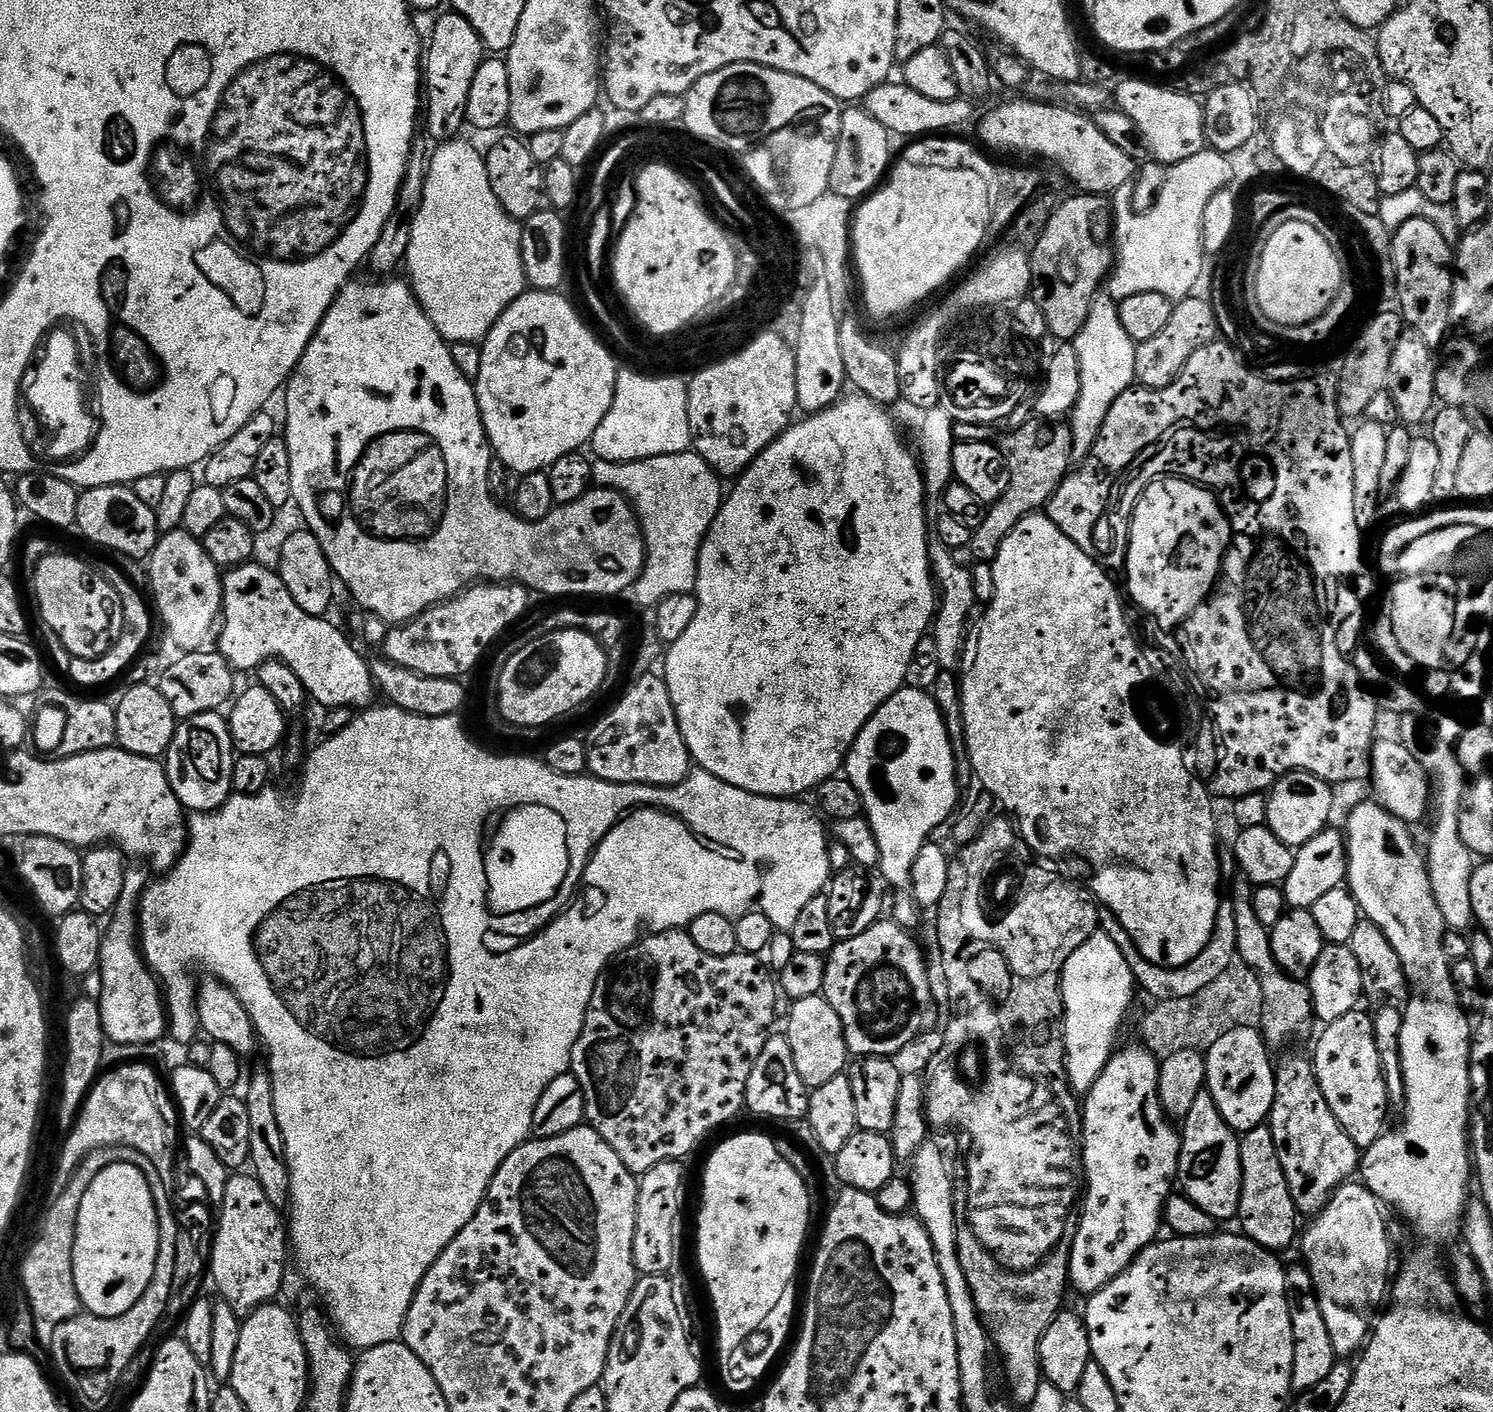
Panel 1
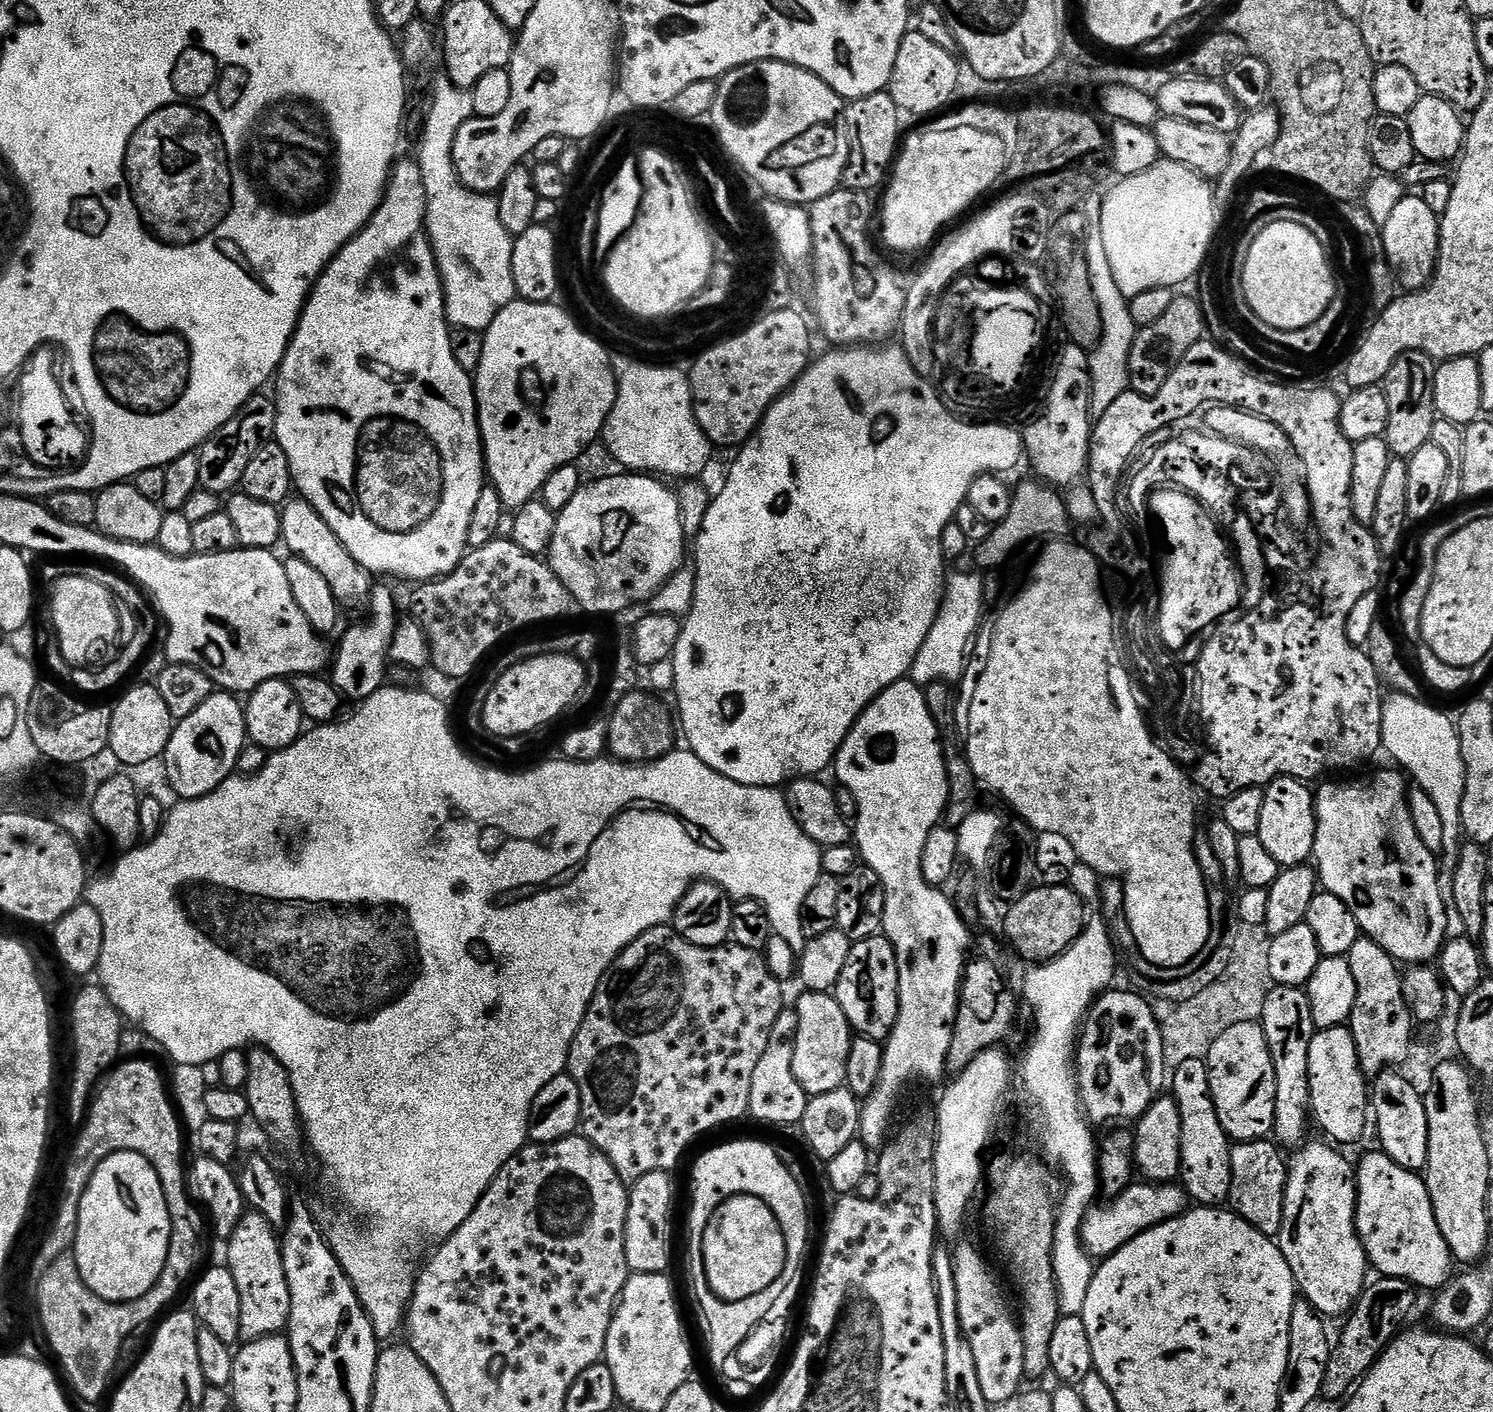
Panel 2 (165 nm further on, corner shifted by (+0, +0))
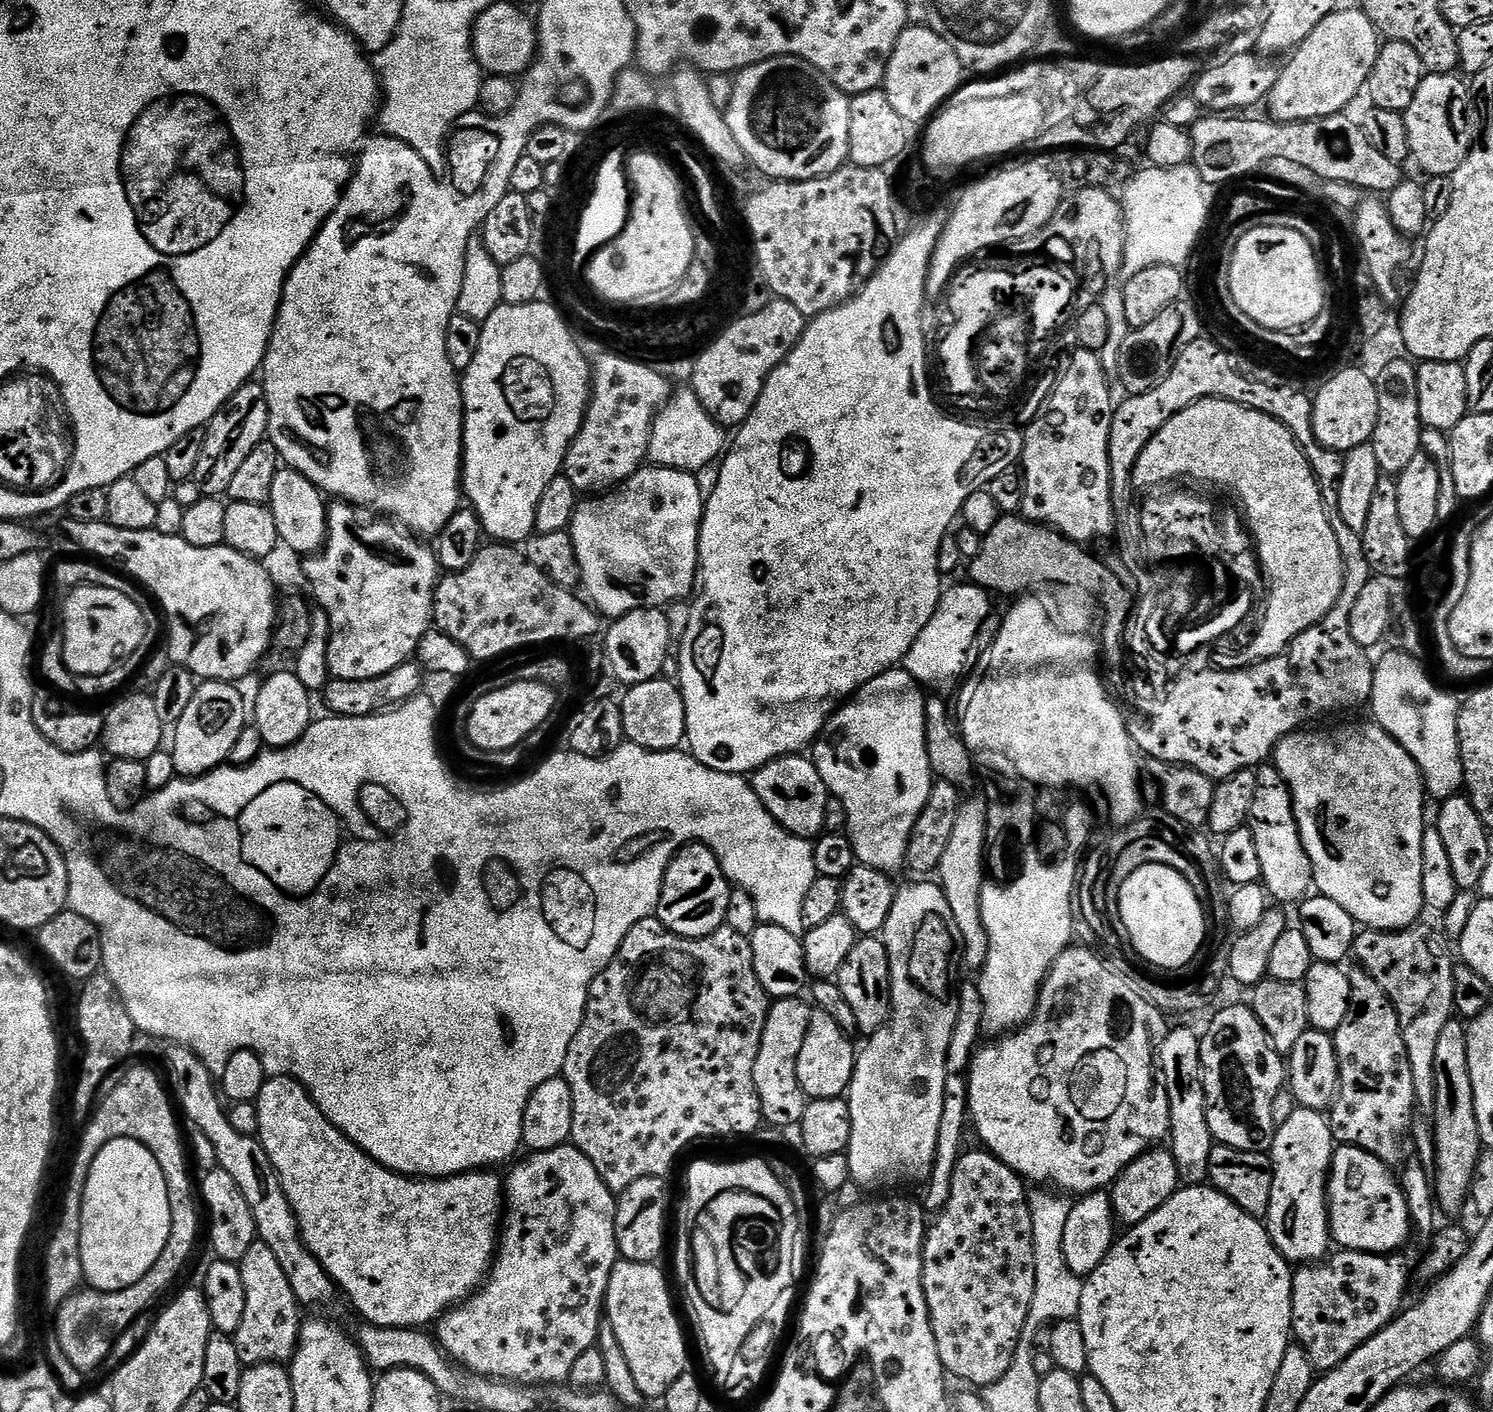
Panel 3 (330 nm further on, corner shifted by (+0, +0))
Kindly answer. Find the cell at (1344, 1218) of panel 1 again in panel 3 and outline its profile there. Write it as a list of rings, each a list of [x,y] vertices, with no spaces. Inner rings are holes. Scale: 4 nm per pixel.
[[[1299,1106],[1293,1107],[1293,1112],[1288,1117],[1279,1121],[1276,1137],[1272,1143],[1270,1149],[1270,1155],[1272,1158],[1272,1177],[1274,1178],[1274,1186],[1270,1190],[1270,1210],[1266,1217],[1266,1227],[1270,1238],[1274,1242],[1274,1246],[1284,1255],[1285,1260],[1291,1262],[1296,1266],[1303,1266],[1306,1264],[1316,1264],[1323,1261],[1325,1257],[1329,1255],[1330,1247],[1333,1243],[1332,1230],[1330,1227],[1330,1221],[1328,1218],[1328,1173],[1332,1171],[1332,1154],[1334,1151],[1334,1141],[1332,1139],[1332,1126],[1329,1117],[1324,1112],[1315,1112],[1309,1108],[1301,1108]]]

